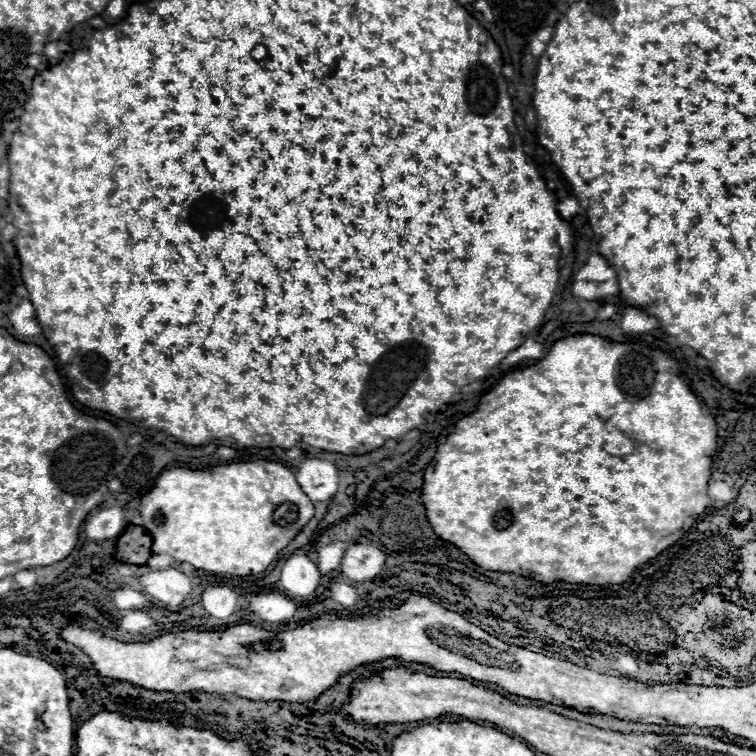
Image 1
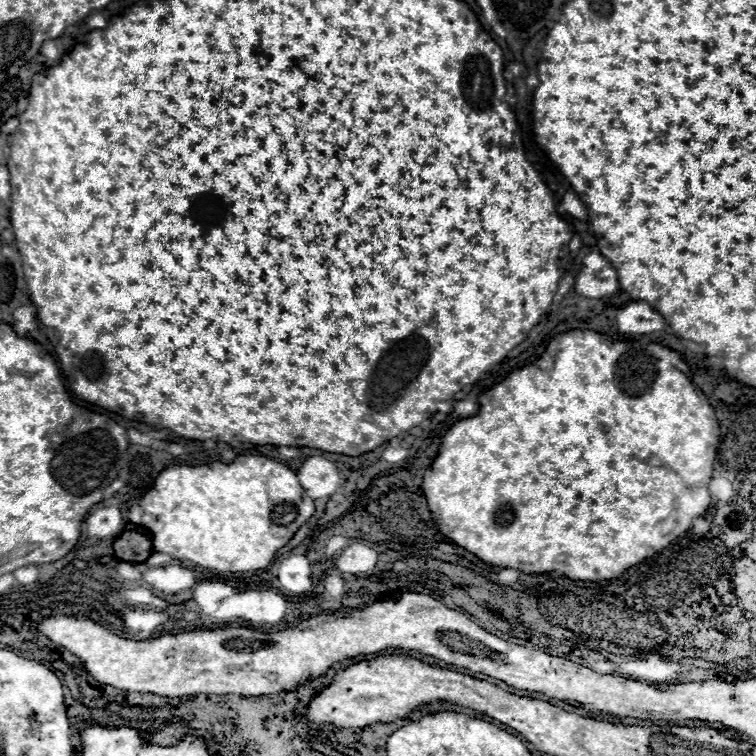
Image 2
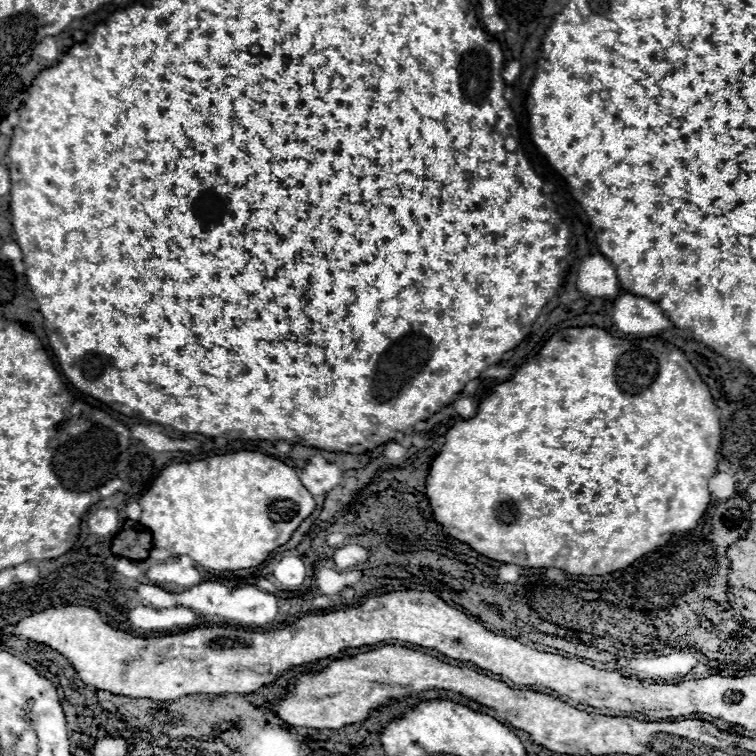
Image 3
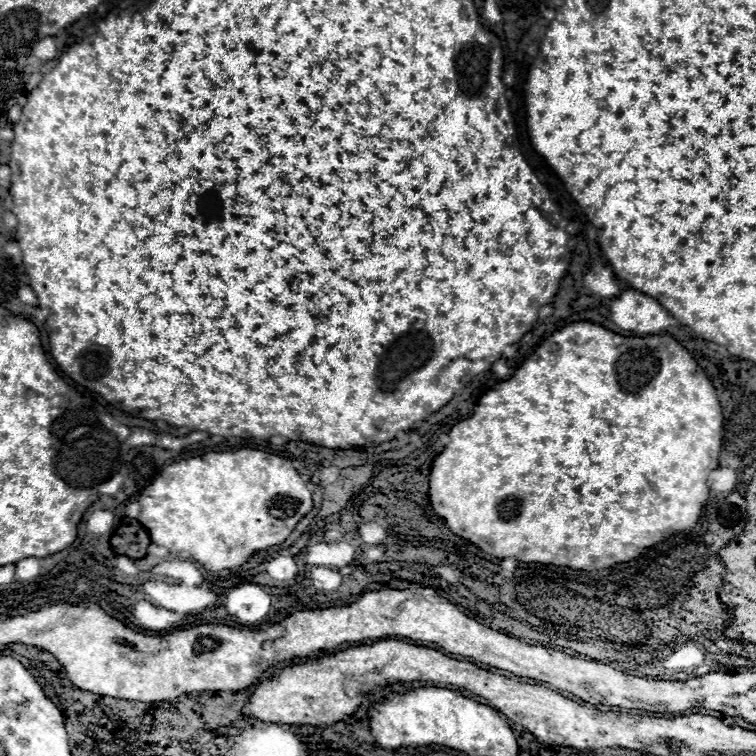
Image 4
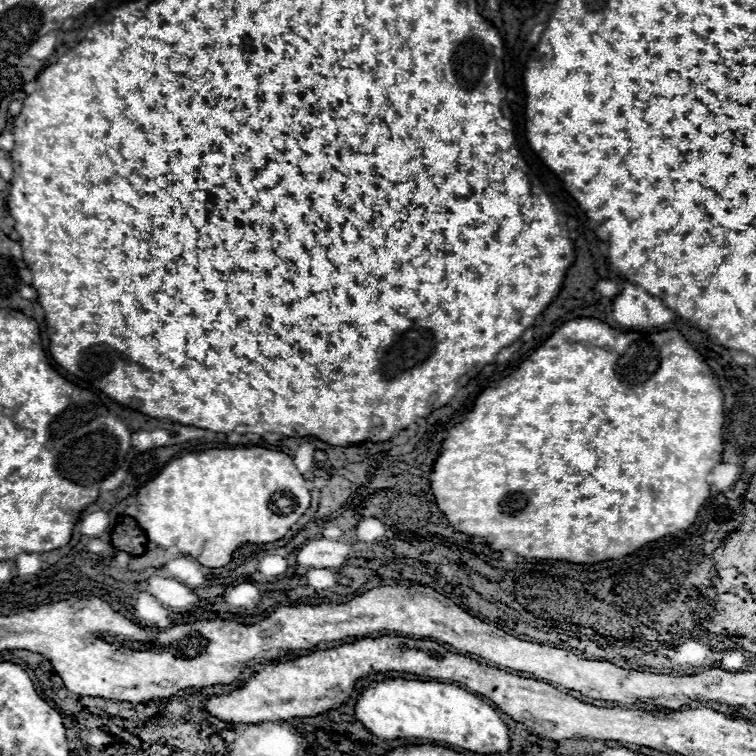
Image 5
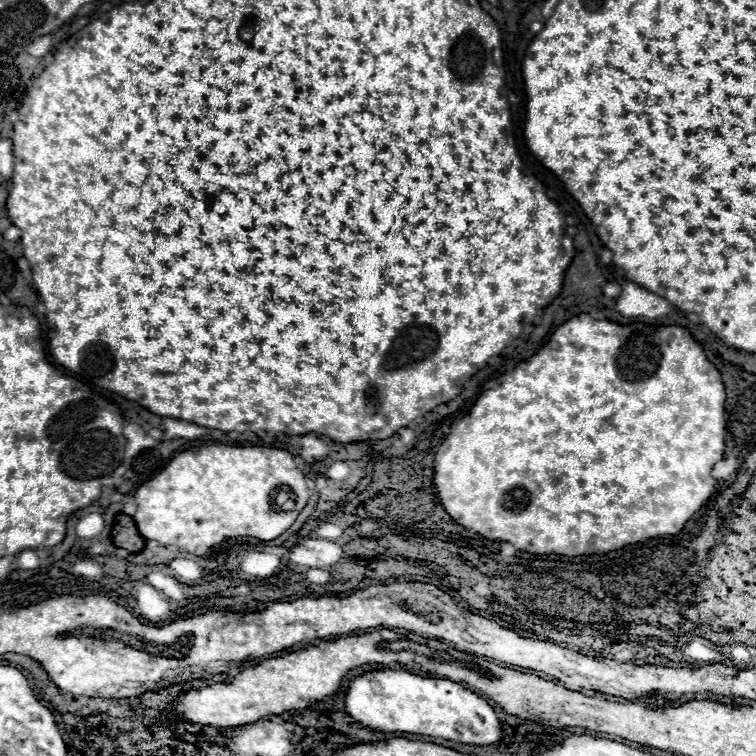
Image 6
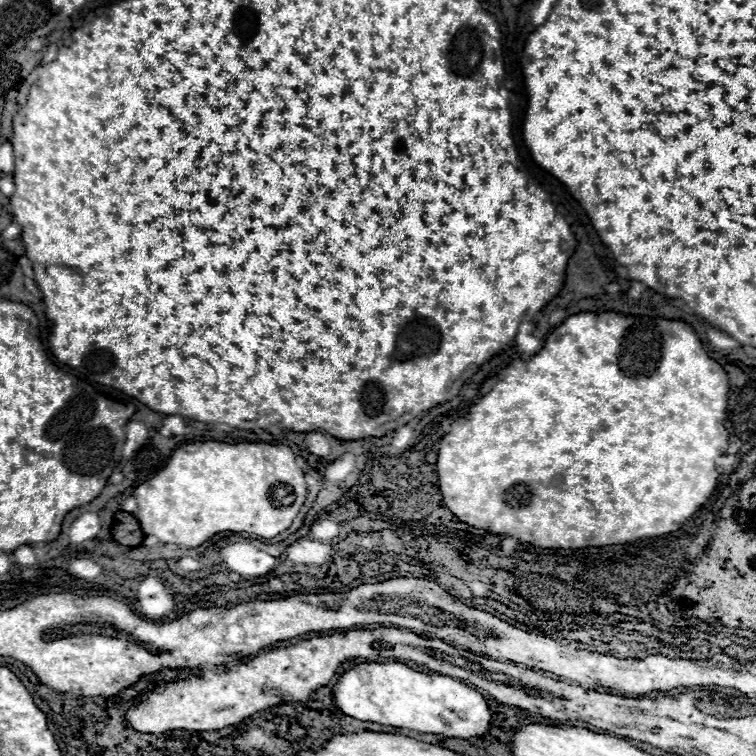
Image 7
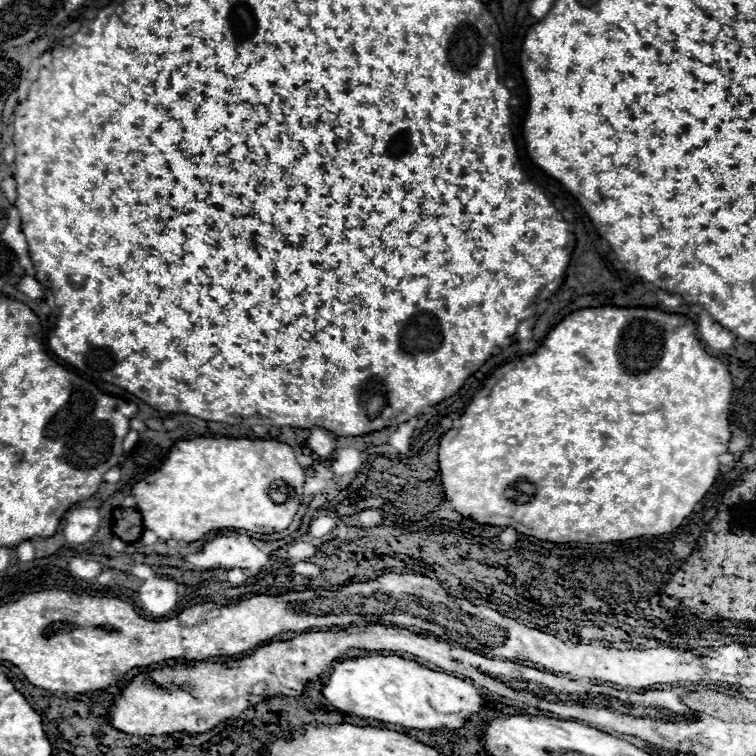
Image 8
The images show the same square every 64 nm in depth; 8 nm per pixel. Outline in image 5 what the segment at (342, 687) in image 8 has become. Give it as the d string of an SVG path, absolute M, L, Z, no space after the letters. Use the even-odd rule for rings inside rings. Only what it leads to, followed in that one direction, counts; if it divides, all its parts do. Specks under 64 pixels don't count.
M376 680L368 684L356 702L356 718L380 740L432 740L448 742L476 754L506 754L510 750L508 726L500 714L470 692L440 682Z

